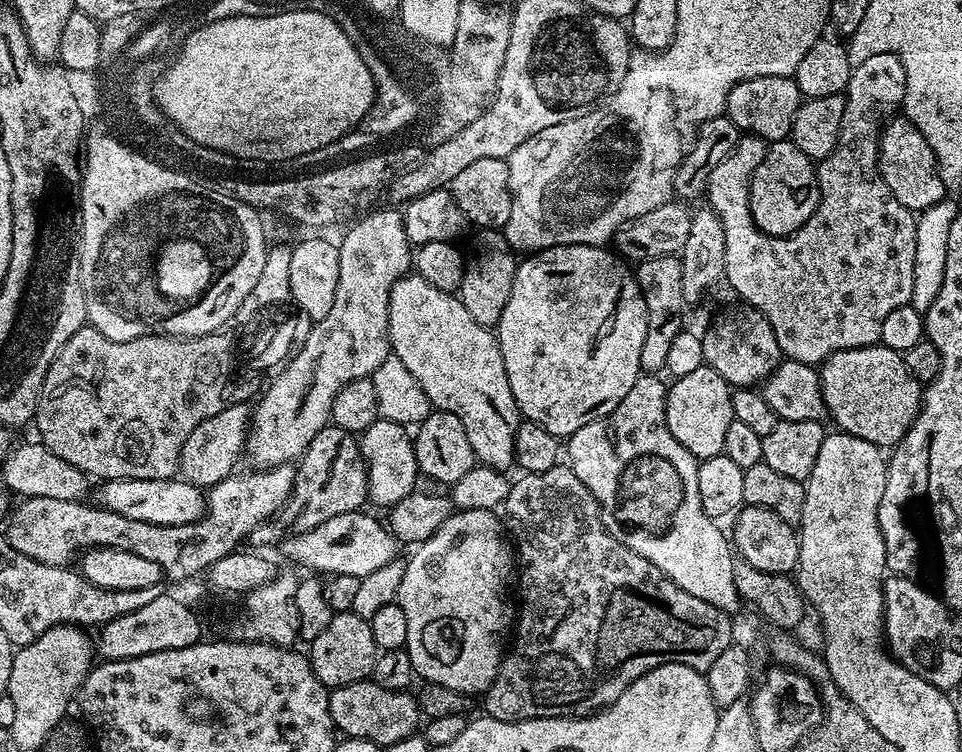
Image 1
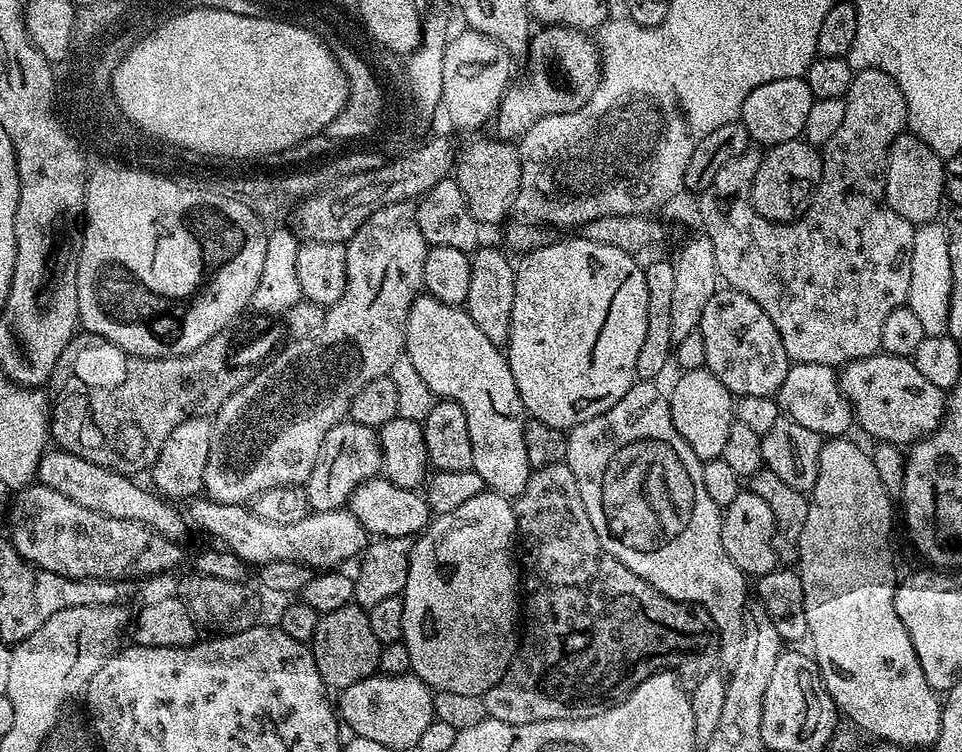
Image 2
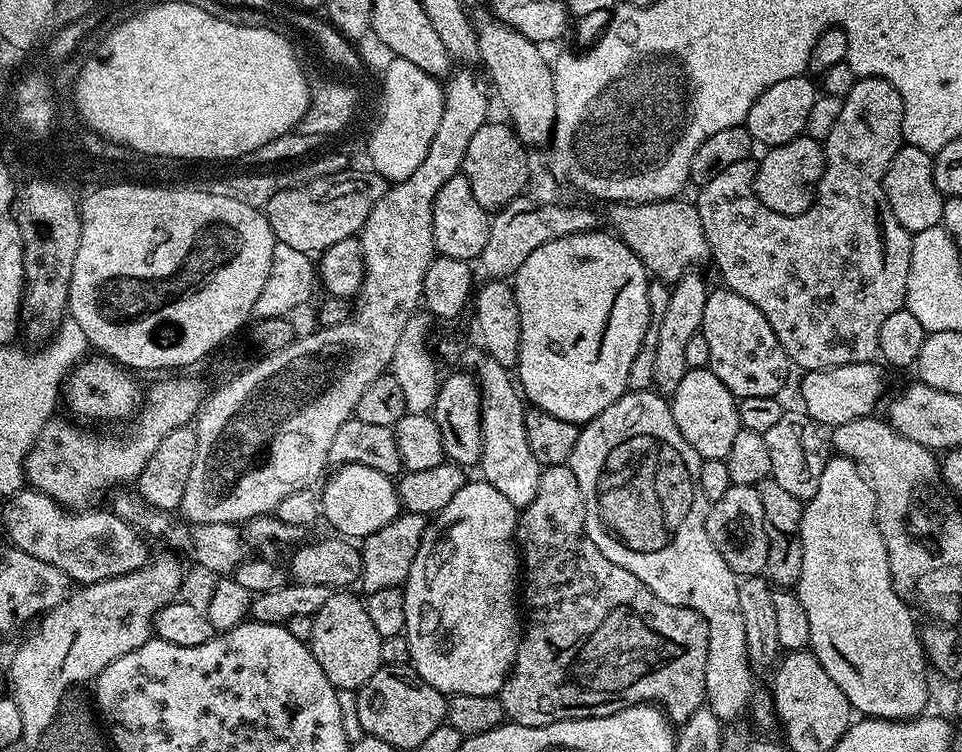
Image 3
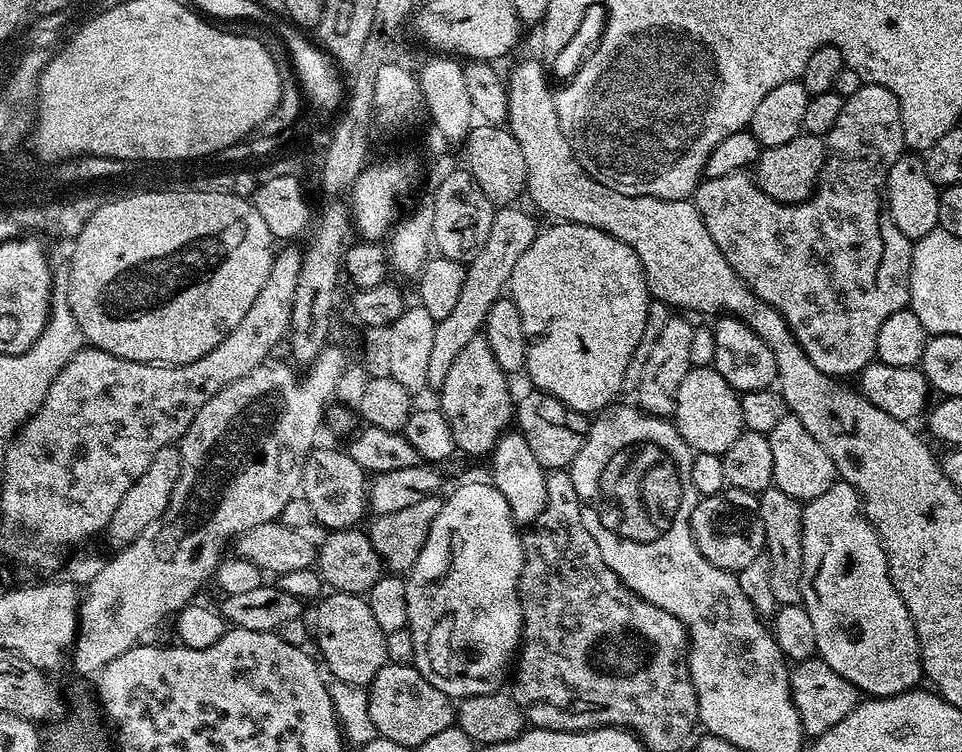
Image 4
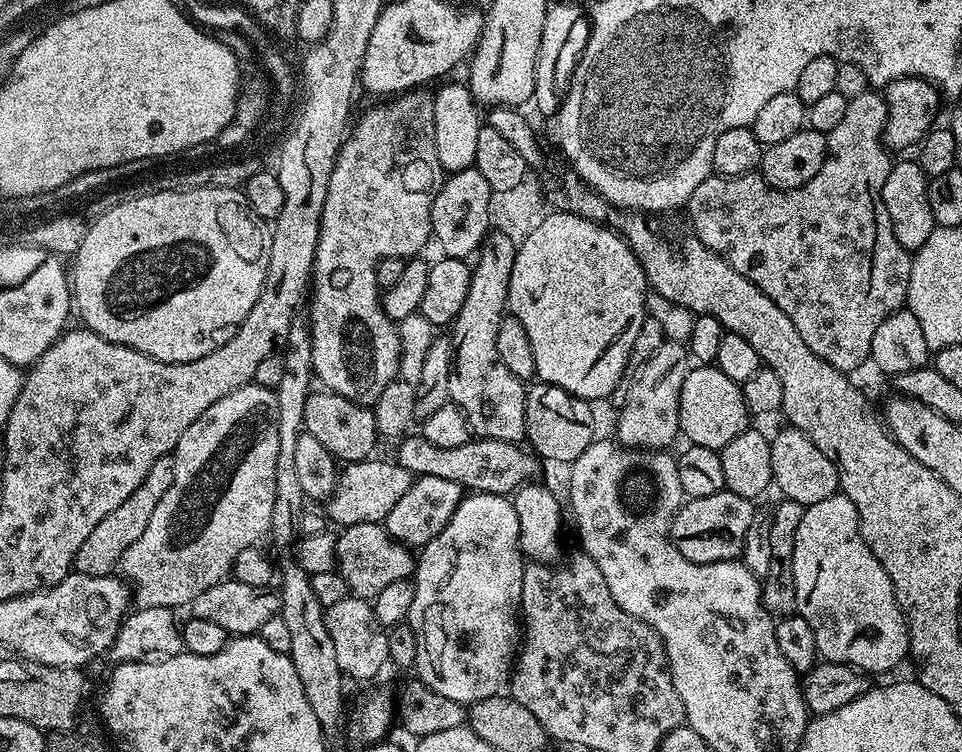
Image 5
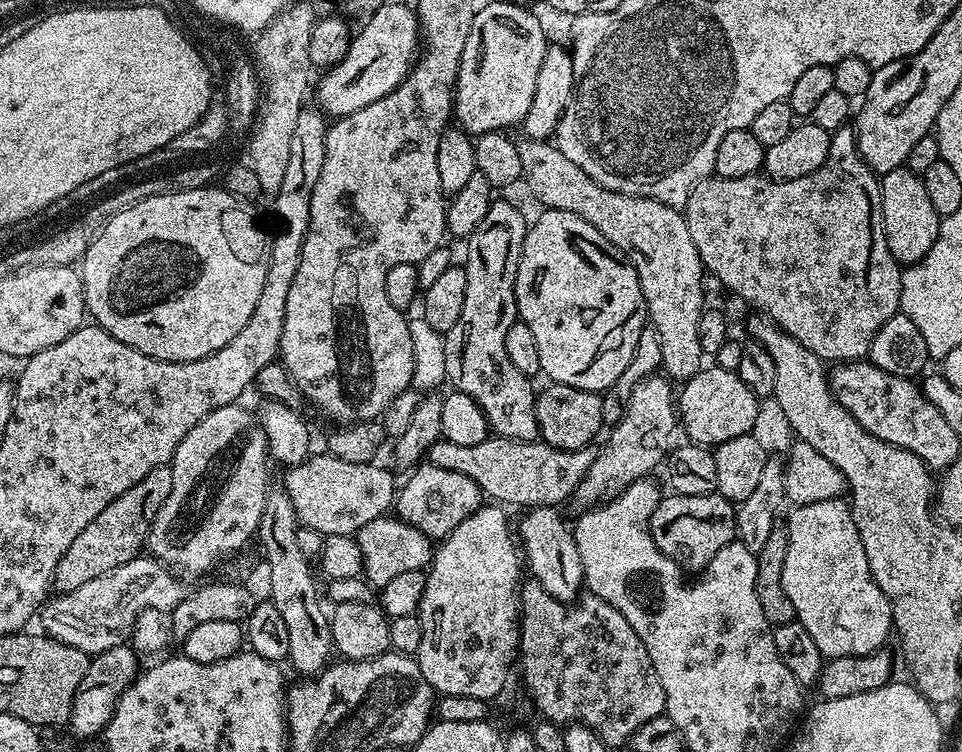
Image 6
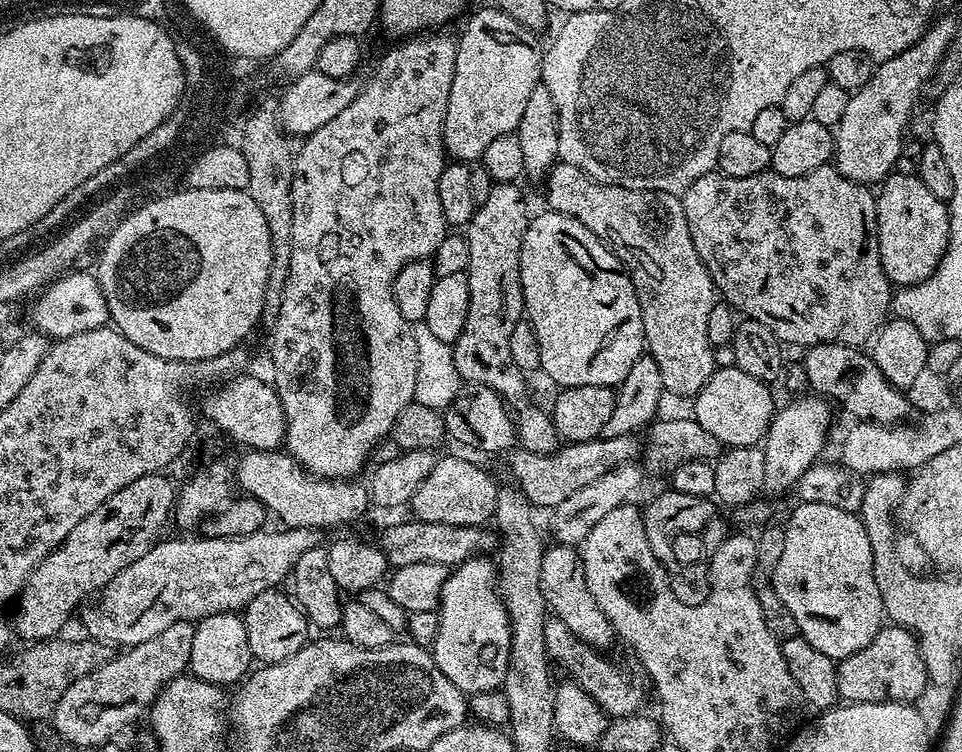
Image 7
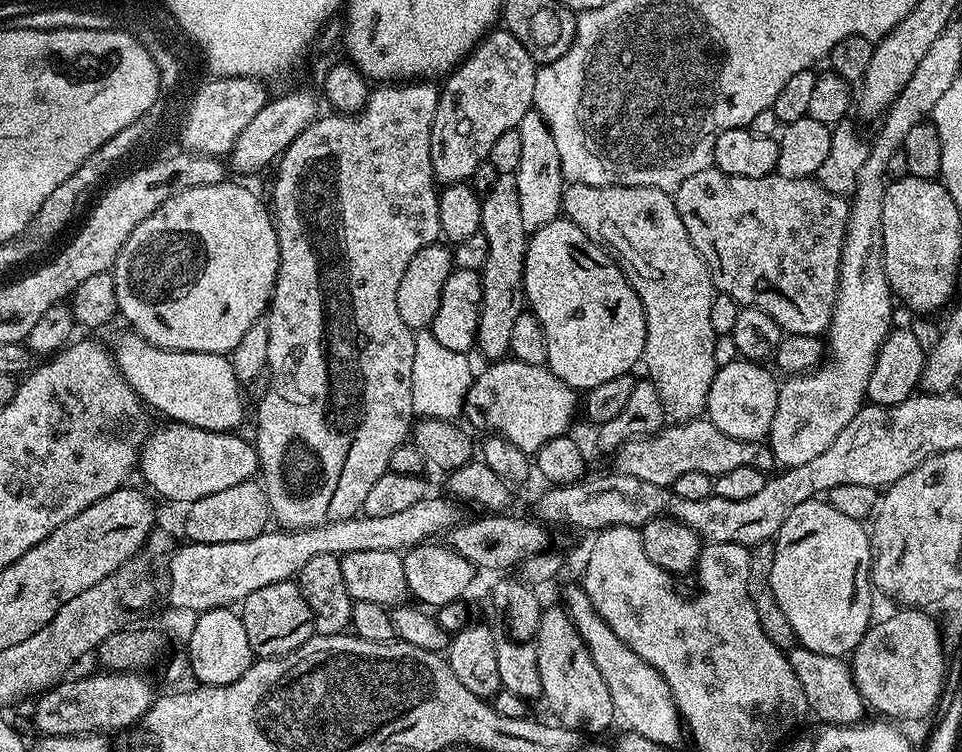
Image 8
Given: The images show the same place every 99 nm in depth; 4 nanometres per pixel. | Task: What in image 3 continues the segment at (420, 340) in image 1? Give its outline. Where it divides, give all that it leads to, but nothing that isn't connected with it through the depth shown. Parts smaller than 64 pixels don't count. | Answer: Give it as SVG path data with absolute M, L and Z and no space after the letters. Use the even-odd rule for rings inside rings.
M479 347L466 349L460 360L465 364L461 364L465 369L474 373L480 385L480 421L484 449L480 455L479 471L484 471L481 472L482 478L487 484L494 486L498 494L510 498L516 509L522 509L534 502L534 494L538 494L538 478L542 471L538 458L534 458L530 450L530 442L526 442L525 401L509 369L498 366L498 362L494 362L494 358L487 356Z

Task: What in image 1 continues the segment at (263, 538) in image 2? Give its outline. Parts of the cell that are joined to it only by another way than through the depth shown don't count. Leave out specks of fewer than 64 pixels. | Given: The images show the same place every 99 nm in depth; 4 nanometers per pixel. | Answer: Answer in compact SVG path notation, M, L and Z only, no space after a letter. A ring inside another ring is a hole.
M126 478L106 480L99 485L96 496L100 507L136 522L158 526L182 526L200 520L206 514L206 496L195 484L183 478ZM361 510L338 514L322 522L322 526L314 526L314 530L285 535L278 545L278 551L294 563L312 568L308 570L316 574L328 572L332 576L356 575L361 578L374 574L374 570L382 570L382 566L397 559L398 541L383 519L375 520L366 513Z

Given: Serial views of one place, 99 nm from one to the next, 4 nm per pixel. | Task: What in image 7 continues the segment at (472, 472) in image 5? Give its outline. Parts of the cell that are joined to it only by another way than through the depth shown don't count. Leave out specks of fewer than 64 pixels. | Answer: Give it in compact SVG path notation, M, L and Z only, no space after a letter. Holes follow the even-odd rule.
M632 434L614 438L601 436L577 444L565 443L548 455L516 450L507 457L508 468L516 479L513 480L515 487L520 488L522 494L526 494L526 498L533 506L537 509L551 510L554 506L558 506L558 502L566 502L566 498L574 494L574 490L582 490L582 486L590 486L590 482L598 482L602 474L615 472L620 464L635 461L636 455L640 452L640 444L635 440L636 438Z

